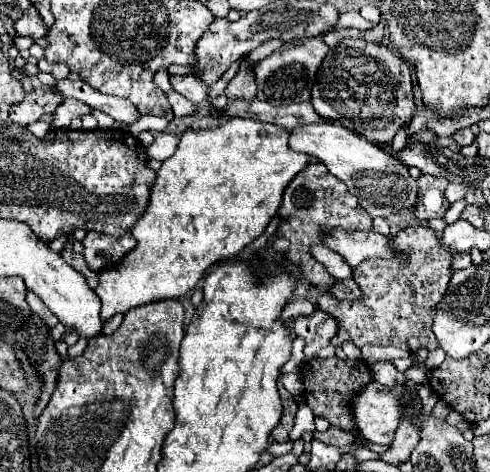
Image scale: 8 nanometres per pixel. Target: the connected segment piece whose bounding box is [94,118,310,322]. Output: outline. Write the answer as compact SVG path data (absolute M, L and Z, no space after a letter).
M230 118L214 130L184 132L180 136L178 150L164 160L162 168L156 172L148 208L140 216L140 222L130 228L130 234L136 238L136 248L130 250L118 266L102 268L98 272L98 286L94 292L102 300L100 318L106 322L114 314L124 314L156 300L188 294L206 268L218 260L236 256L244 246L264 234L264 228L282 204L284 188L304 166L308 166L308 162L310 158L306 154L296 154L288 148L288 130L258 120Z

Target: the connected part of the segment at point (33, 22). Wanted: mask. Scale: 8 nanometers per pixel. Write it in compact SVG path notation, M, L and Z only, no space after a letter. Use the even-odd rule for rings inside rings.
M30 6L24 16L20 20L16 20L14 24L16 28L16 36L30 36L34 40L44 38L44 20L40 18L40 14L34 10L34 6Z

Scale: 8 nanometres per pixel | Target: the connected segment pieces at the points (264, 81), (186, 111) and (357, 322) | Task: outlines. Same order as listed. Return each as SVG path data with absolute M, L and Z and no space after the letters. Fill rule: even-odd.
M298 38L284 44L280 50L272 52L268 58L260 60L258 66L258 100L268 100L274 106L288 106L294 102L310 102L312 82L316 78L316 70L324 56L328 54L328 46L320 38Z
M173 90L166 94L175 117L181 118L192 115L194 108L192 108L189 100Z
M410 226L400 230L390 238L388 246L396 252L394 258L370 258L354 268L354 280L362 290L360 300L340 302L328 294L318 296L318 308L338 322L338 332L332 338L332 344L392 344L406 348L412 354L420 348L436 350L438 342L432 334L432 318L436 314L436 304L442 300L452 278L454 252L444 248L436 232L428 226Z

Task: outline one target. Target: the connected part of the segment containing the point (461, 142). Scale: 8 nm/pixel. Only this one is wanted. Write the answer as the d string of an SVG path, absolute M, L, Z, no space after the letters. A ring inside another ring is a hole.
M464 128L464 130L458 130L458 132L454 132L452 134L452 138L454 138L454 142L462 148L462 146L468 146L468 144L472 144L474 142L474 134L472 134L472 130L470 128Z

